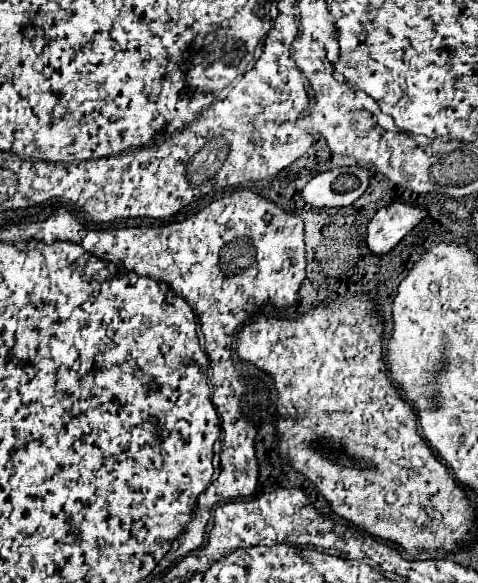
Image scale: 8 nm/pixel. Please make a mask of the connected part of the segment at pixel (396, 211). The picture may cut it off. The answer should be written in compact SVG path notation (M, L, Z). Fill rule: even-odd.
M396 201L384 209L380 209L370 225L368 225L368 235L366 243L374 255L388 253L406 233L410 233L424 217L428 215L426 207L410 205Z

